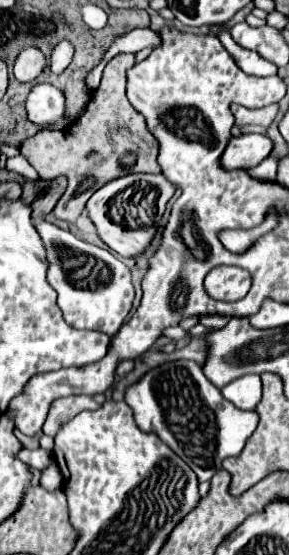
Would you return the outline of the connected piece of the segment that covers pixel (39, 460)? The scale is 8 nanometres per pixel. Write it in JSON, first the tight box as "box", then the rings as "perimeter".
{"box":[19,449,53,479],"perimeter":[[[23,449],[23,453],[19,453],[19,459],[27,461],[31,465],[31,469],[33,469],[37,479],[41,475],[41,471],[53,463],[53,455],[49,451],[45,451],[45,449],[35,449],[35,451]]]}

